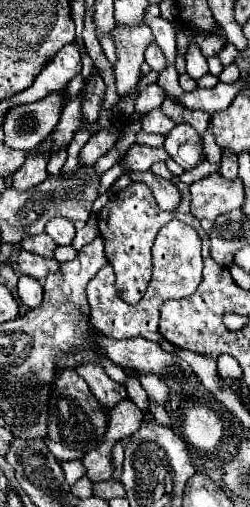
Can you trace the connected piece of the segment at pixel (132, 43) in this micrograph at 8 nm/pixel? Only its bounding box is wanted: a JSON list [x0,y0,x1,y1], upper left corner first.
[113,25,155,95]

